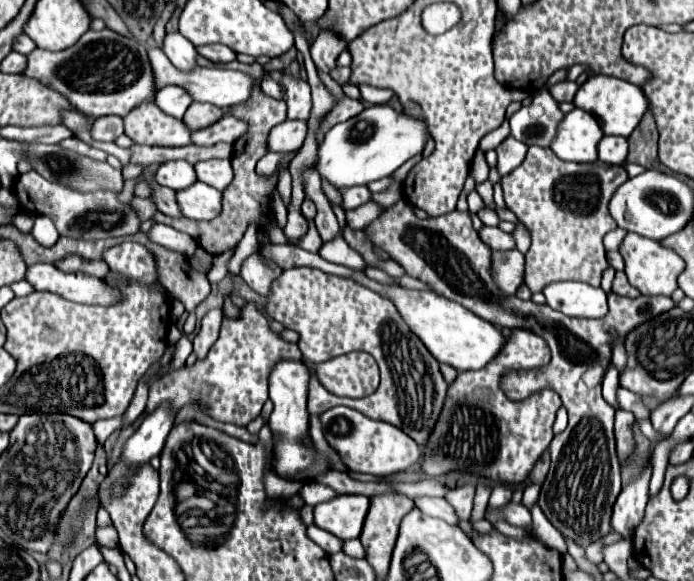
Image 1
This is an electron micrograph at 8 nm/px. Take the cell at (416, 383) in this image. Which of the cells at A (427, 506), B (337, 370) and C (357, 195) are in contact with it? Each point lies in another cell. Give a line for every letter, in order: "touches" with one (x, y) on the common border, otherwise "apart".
A: apart
B: touches (345, 354)
C: apart

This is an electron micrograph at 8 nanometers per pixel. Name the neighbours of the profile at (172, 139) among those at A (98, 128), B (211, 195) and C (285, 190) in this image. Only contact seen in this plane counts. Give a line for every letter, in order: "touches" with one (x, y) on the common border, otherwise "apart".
A: touches (123, 125)
B: apart
C: apart

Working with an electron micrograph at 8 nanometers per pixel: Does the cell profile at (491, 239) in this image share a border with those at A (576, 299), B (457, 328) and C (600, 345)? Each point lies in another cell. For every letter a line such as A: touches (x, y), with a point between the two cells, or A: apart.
A: apart
B: apart
C: touches (484, 242)

